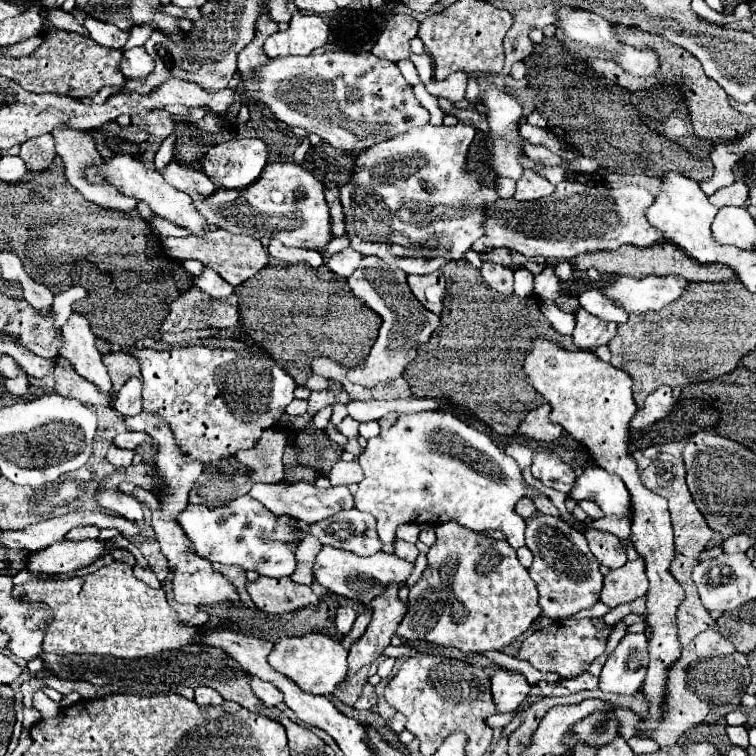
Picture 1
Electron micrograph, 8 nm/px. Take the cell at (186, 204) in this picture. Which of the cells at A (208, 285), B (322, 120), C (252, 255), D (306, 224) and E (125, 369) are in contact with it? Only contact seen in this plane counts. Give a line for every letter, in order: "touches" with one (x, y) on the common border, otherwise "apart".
A: apart
B: apart
C: touches (200, 235)
D: touches (200, 212)
E: apart

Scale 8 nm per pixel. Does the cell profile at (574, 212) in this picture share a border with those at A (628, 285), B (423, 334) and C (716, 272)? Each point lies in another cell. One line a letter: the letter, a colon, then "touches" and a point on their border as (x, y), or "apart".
A: apart
B: apart
C: touches (617, 248)

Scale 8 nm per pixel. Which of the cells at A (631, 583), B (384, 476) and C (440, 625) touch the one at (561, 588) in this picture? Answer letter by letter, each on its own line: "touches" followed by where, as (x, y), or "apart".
A: touches (601, 589)
B: touches (524, 532)
C: touches (537, 591)

